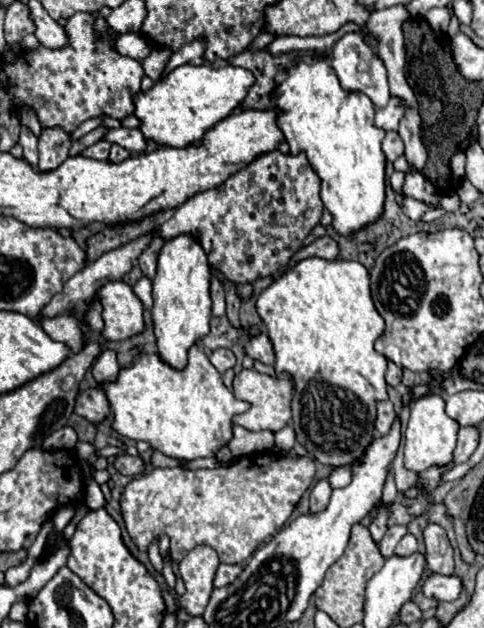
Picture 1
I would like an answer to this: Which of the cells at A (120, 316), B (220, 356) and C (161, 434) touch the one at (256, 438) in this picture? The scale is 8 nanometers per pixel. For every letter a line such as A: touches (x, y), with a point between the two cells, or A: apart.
A: apart
B: apart
C: touches (231, 434)

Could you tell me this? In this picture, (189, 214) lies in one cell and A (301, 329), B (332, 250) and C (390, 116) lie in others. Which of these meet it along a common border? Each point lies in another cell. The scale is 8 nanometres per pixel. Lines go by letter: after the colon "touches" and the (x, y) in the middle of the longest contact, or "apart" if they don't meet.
A: touches (280, 272)
B: touches (294, 254)
C: apart

